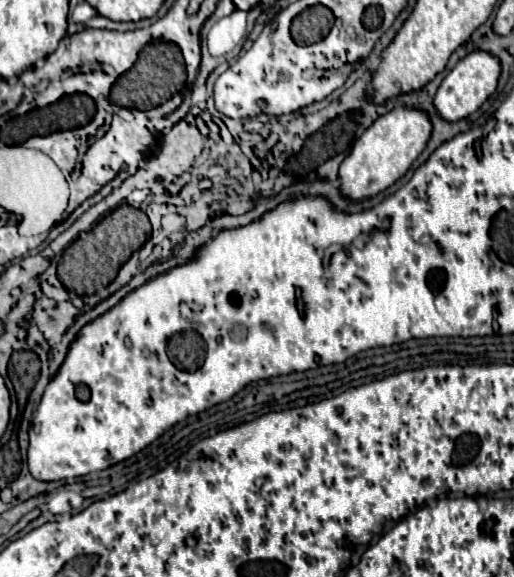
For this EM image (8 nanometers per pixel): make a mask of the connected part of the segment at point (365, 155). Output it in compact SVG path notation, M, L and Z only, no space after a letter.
M408 105L394 107L386 115L378 117L354 143L350 155L340 165L340 191L350 199L366 199L384 191L410 169L426 149L430 135L432 121L426 111Z

